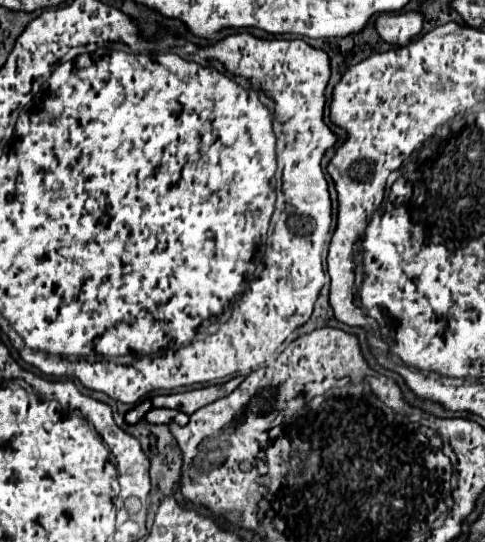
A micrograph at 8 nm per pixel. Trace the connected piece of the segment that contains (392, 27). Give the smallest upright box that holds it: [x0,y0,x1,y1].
[374,11,424,45]

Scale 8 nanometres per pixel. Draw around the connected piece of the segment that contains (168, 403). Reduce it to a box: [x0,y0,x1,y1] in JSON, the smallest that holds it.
[152,385,222,415]

